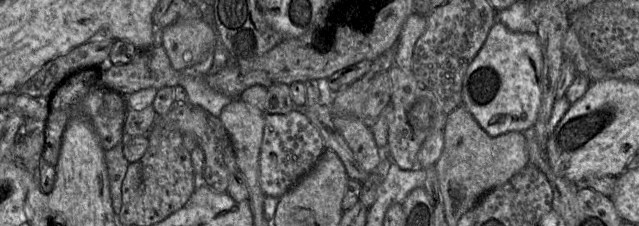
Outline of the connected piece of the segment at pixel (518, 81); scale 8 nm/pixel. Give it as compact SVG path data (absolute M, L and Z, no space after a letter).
M496 19L483 46L466 71L462 85L461 106L468 109L479 125L493 137L508 132L523 133L534 126L538 118L546 75L543 48L537 35L512 31Z

